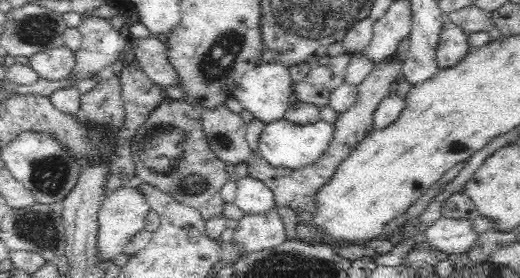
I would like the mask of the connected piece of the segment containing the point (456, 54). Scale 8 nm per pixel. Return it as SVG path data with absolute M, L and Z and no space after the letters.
M445 20L440 33L440 42L436 50L436 60L439 69L448 69L468 54L467 34L452 21Z

